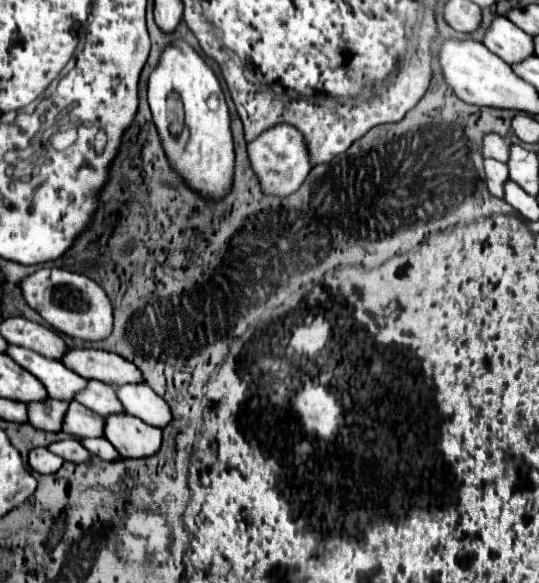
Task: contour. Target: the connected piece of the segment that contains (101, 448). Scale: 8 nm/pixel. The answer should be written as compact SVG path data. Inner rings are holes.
M81 439L83 447L87 447L89 453L97 455L99 459L103 461L117 461L119 459L119 453L115 451L115 447L107 441L107 439Z

